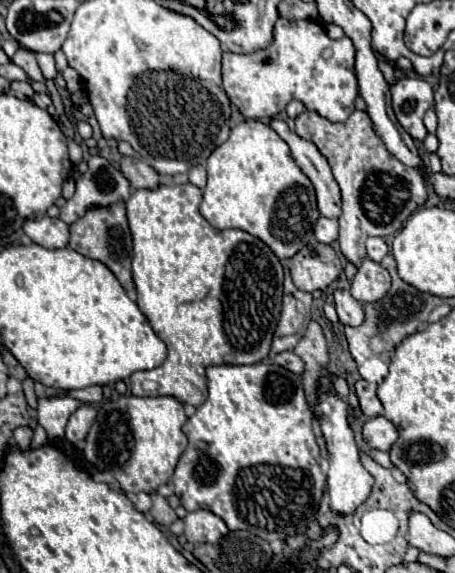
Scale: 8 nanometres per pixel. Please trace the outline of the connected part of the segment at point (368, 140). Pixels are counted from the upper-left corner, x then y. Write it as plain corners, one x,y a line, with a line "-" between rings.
353,111
353,115
345,121
345,123
331,123
329,119
317,115
317,113
301,113
295,119
295,133
311,143
315,143
315,147
319,149
319,153
329,161
333,175
341,187
341,197
343,197
343,215
339,219
339,249
345,255
347,261
351,261
355,267
361,267
361,263
367,257
367,249
365,249
365,241
371,235
393,235
397,233
403,223
407,221
407,217
415,211
421,209
427,201
427,181
425,181
425,171
423,167
411,167
401,163
397,157
393,157
385,143
381,141
381,137
375,133
373,121
369,119
369,115
365,111

